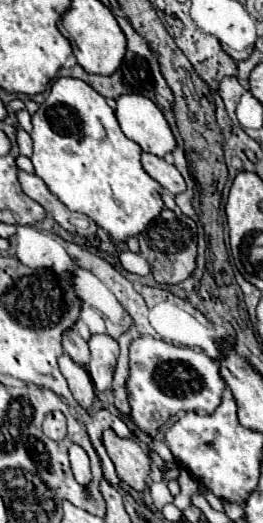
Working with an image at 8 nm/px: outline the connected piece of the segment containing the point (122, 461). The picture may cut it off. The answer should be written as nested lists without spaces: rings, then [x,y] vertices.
[[[103,430],[103,444],[111,462],[115,464],[117,476],[135,490],[147,488],[147,476],[151,472],[151,460],[147,452],[131,438],[117,438],[113,430]]]

